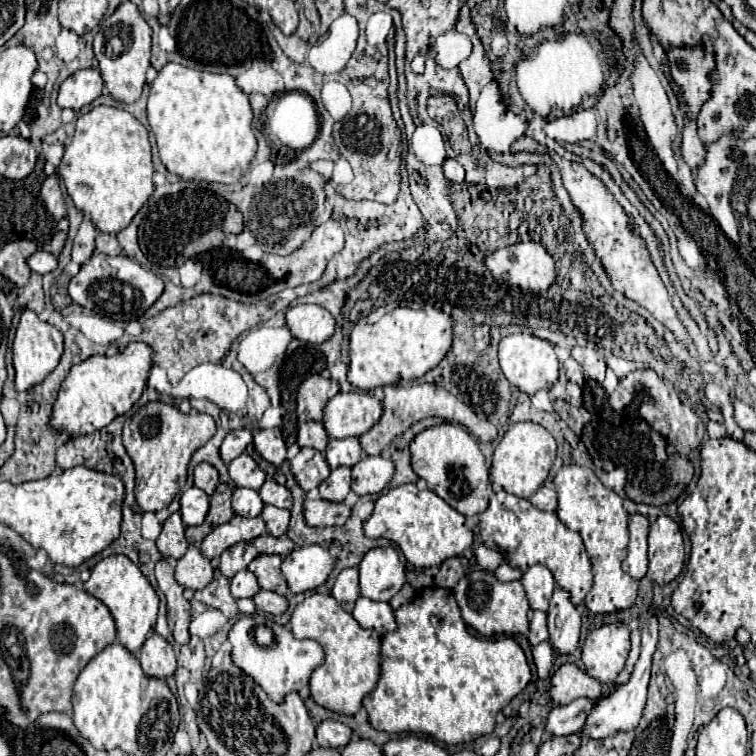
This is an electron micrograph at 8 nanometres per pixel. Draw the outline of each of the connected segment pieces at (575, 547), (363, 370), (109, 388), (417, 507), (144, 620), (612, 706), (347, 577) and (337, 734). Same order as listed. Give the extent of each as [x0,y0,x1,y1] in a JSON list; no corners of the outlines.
[[479,490,593,604],[349,306,453,390],[51,342,153,434],[363,484,473,568],[83,554,159,652],[581,616,657,740],[331,568,359,612],[317,720,353,748]]

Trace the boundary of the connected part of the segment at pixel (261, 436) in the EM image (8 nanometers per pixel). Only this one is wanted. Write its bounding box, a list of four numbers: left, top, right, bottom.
[253,428,287,466]

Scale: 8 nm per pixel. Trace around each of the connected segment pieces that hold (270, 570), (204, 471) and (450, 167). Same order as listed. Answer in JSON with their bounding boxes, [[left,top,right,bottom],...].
[[247,554,287,594],[193,462,219,496],[443,158,465,184]]

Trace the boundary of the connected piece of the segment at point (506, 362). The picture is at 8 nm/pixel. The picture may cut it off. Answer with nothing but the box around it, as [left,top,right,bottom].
[499,334,559,396]

